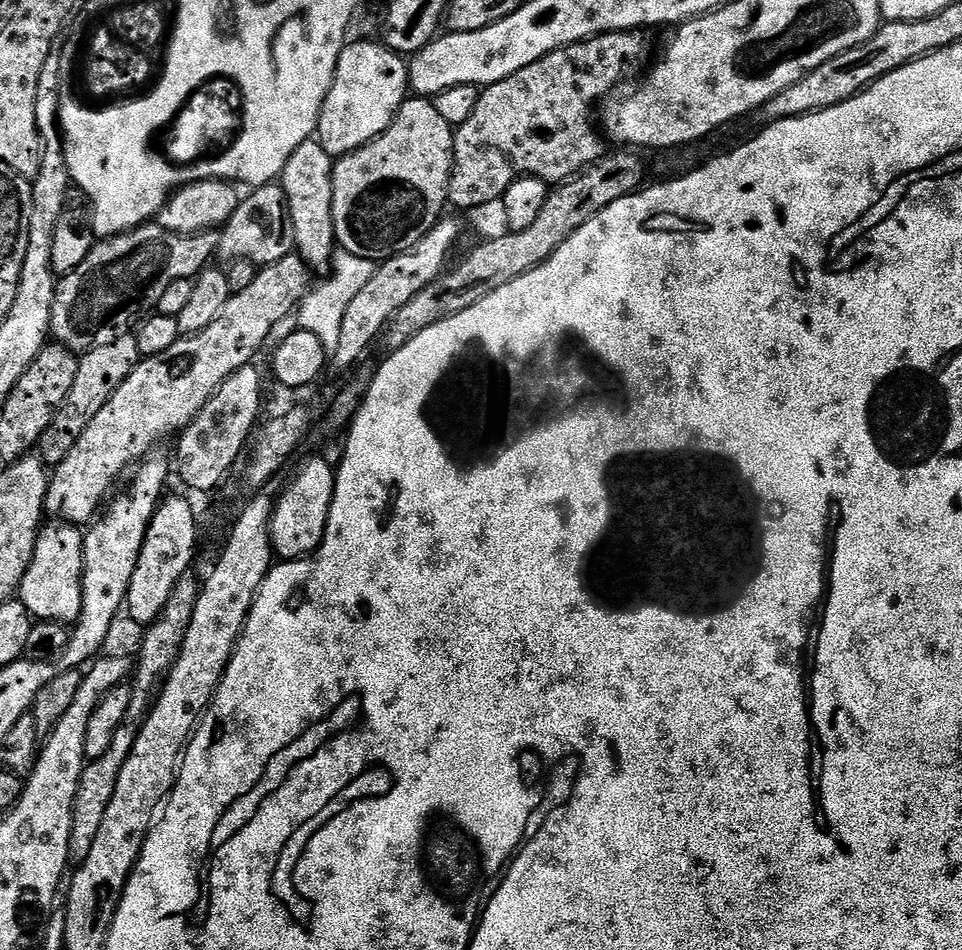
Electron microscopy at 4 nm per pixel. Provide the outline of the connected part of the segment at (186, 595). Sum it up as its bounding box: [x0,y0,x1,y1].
[69,574,201,862]

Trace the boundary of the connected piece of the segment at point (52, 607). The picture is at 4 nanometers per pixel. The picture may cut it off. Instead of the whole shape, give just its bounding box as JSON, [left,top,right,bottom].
[18,522,85,626]

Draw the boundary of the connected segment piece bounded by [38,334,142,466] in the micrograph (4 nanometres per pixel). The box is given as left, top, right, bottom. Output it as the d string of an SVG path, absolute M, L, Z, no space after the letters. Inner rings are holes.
M132 334L109 342L106 346L91 348L79 357L78 374L74 374L74 386L70 386L70 394L66 394L62 406L54 414L54 422L48 427L46 434L42 434L38 445L38 455L45 465L57 466L66 458L66 454L70 454L70 450L74 450L74 442L78 442L78 438L82 438L82 430L86 430L86 426L90 426L90 422L94 422L98 410L102 410L102 406L106 406L112 392L118 390L118 386L122 386L122 382L126 382L126 378L130 378L130 374L136 369L141 359L138 342L135 335Z

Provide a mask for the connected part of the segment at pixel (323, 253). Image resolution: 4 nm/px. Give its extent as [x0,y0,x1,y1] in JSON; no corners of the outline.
[278,138,338,270]

